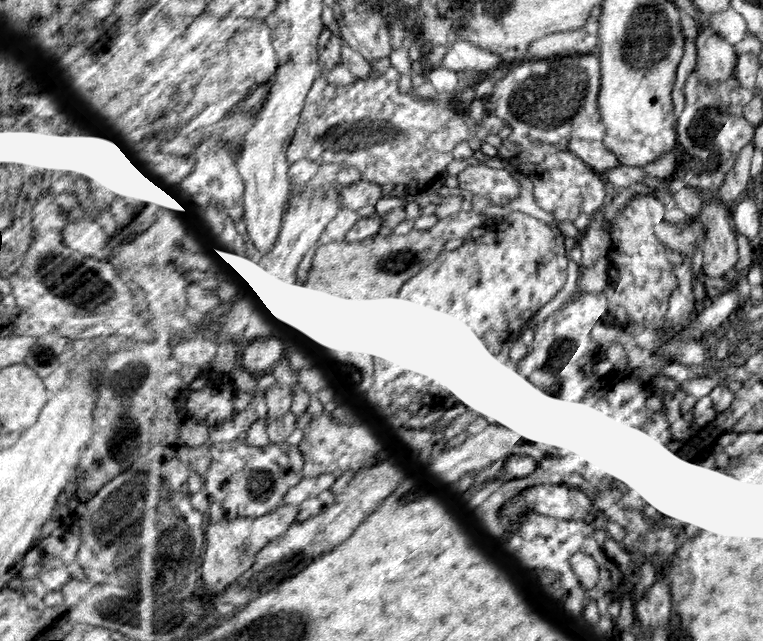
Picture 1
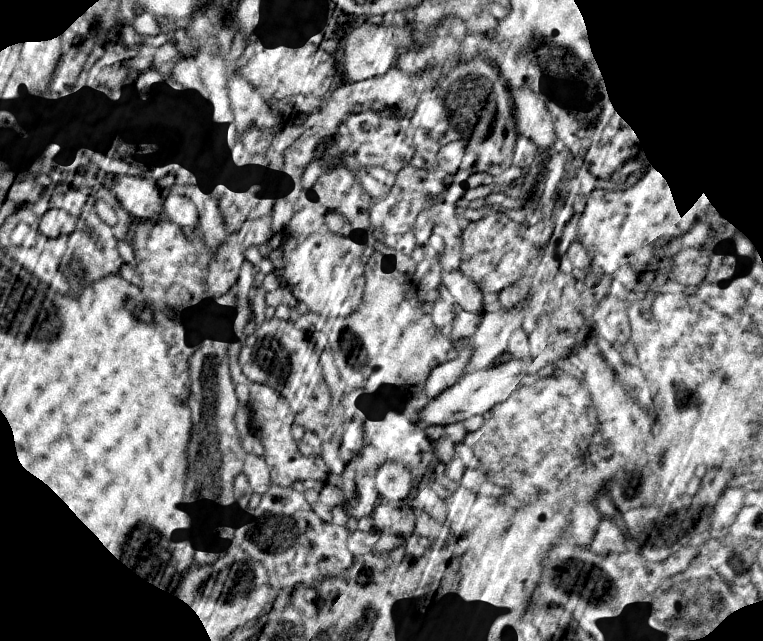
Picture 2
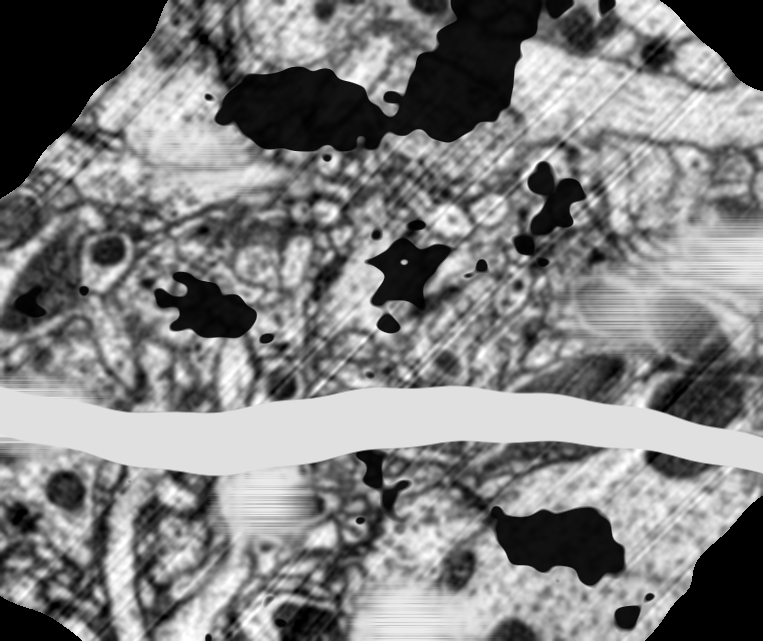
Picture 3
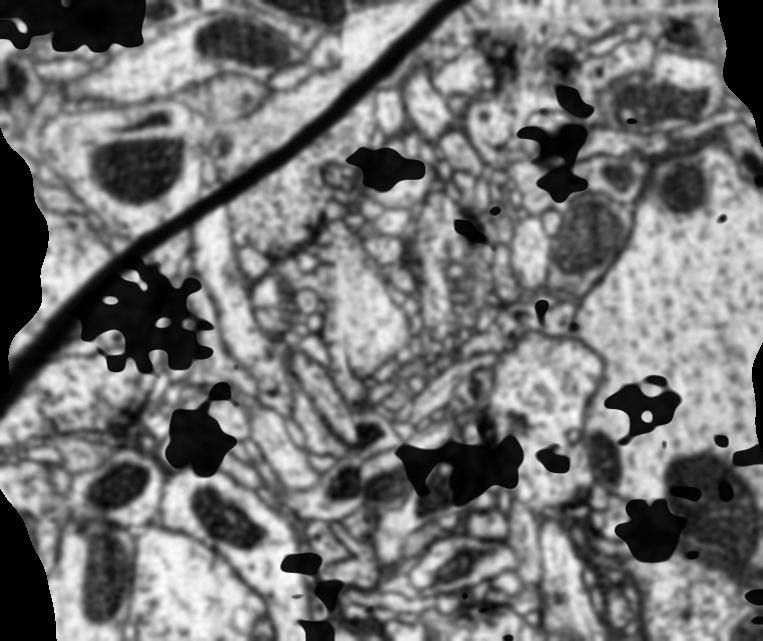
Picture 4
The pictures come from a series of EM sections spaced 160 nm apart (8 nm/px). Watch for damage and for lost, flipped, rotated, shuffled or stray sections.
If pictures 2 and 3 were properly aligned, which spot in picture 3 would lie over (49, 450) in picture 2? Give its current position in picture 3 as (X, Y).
(629, 560)

